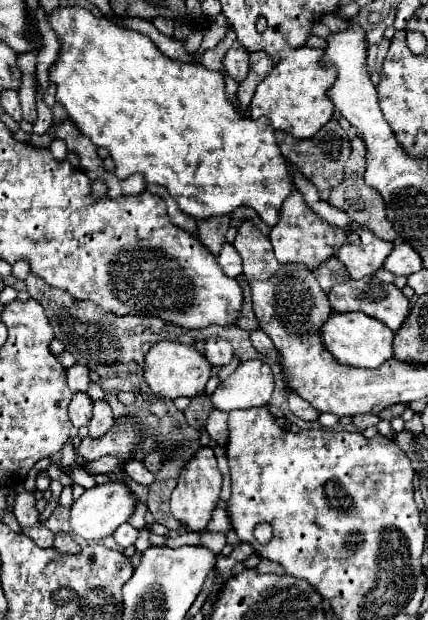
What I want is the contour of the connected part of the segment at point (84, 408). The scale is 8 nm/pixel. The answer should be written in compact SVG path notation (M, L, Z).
M81 393L73 395L71 405L69 405L69 419L77 429L91 421L93 417L91 411L93 411L93 401L89 399L89 395L81 395Z

